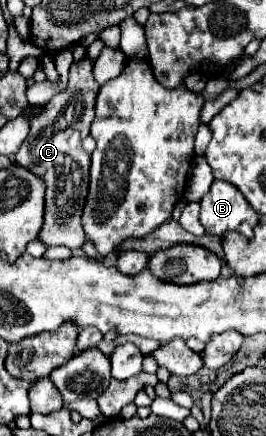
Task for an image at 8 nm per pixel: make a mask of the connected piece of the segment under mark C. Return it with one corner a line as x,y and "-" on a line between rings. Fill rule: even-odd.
88,55
74,61
68,75
68,89
54,95
30,121
30,133
16,153
16,163
40,175
46,183
46,215
40,239
48,247
66,245
68,249
78,249
86,241
80,215
88,193
90,155
82,149
82,139
90,133
90,125
94,121
94,101
98,89
100,85
92,75
92,61

